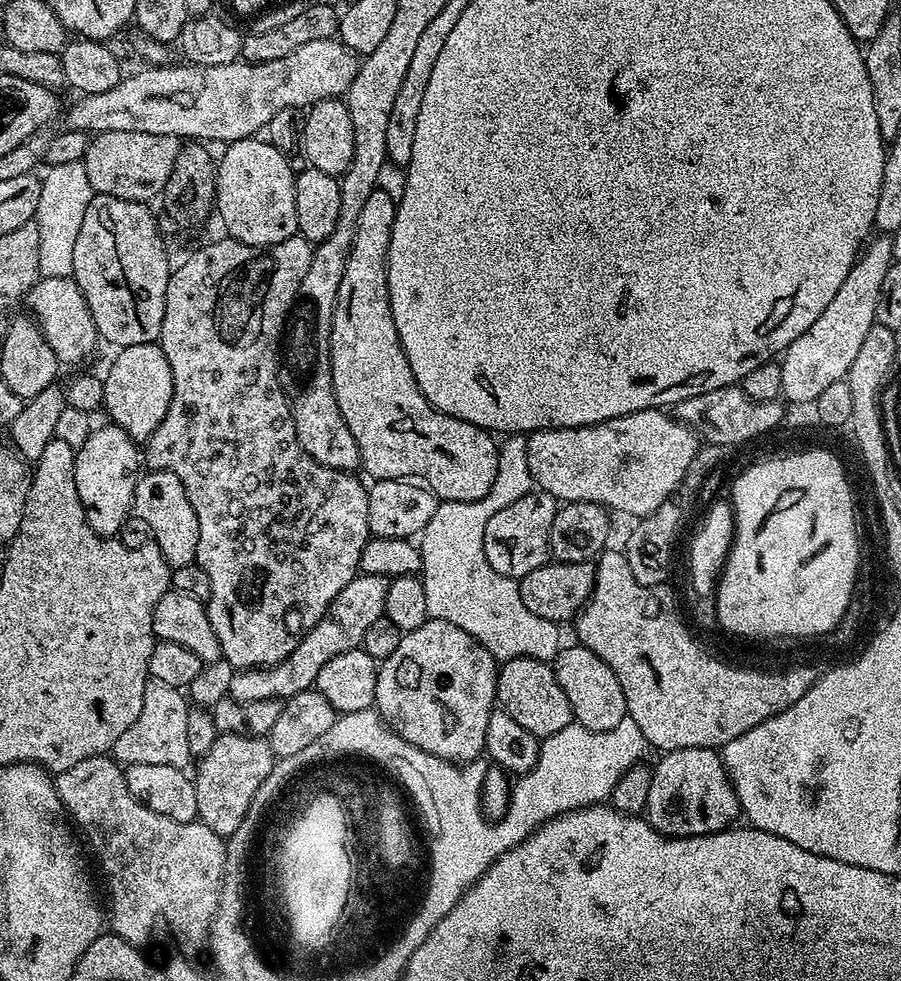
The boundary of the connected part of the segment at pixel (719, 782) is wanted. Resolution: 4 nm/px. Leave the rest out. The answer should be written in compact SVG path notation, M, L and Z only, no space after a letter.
M683 748L663 753L652 768L646 819L649 824L667 836L701 836L711 832L723 832L733 827L741 815L740 803L728 771L724 768L723 755L715 748Z

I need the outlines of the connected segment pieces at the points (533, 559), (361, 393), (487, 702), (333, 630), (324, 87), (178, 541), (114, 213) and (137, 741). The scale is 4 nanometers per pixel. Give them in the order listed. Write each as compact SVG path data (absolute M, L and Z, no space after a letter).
M533 490L527 492L518 502L510 502L503 510L498 510L490 522L486 522L484 549L486 562L511 580L520 581L530 570L538 570L543 564L549 563L550 526L554 526L554 514L558 507L555 496L549 492Z
M377 190L366 198L366 206L362 206L362 214L358 214L350 262L346 262L346 274L342 274L342 286L338 286L332 333L326 341L327 355L332 357L332 385L338 398L338 410L342 410L342 418L346 418L350 434L354 434L354 442L358 442L360 468L368 471L373 481L423 482L437 501L474 502L494 486L500 461L498 440L487 428L479 428L434 407L422 394L414 378L414 370L410 370L410 362L394 326L388 293L388 247L396 205L394 196L392 200L390 193Z
M430 618L418 630L403 633L398 650L379 665L374 707L388 727L418 750L453 762L474 760L484 752L486 722L490 722L496 704L497 671L497 657L491 656L466 630Z
M358 574L330 602L319 622L298 642L298 646L282 662L271 668L253 668L251 670L233 671L228 695L244 704L258 704L261 700L287 701L290 696L309 691L318 678L318 670L326 666L336 654L342 654L351 648L359 648L366 638L366 629L384 614L384 603L389 581L382 576L365 576Z
M334 38L314 39L284 58L252 64L237 60L228 64L198 65L185 63L184 66L156 64L147 66L121 81L105 93L81 95L72 105L63 109L59 127L65 132L113 132L158 134L187 138L198 142L222 142L229 144L236 140L251 139L258 130L263 131L277 111L286 108L305 109L318 101L337 99L345 95L359 68L359 59Z
M157 468L145 471L136 481L132 510L135 519L144 523L144 528L152 539L149 541L160 551L162 558L166 558L169 568L196 563L200 537L198 514L194 514L194 506L190 506L190 498L186 498L186 486L178 474Z
M93 195L90 206L86 206L86 218L82 218L82 230L78 230L78 239L74 241L74 266L72 267L72 279L75 280L78 290L82 292L82 298L86 298L86 306L90 310L90 318L94 318L96 335L101 341L109 340L116 344L117 349L138 346L139 344L155 344L159 341L162 330L162 318L166 314L166 286L170 275L170 263L164 253L164 244L156 233L156 220L147 203L126 198L114 198L113 196Z
M149 678L142 702L142 714L134 718L134 726L114 742L111 755L117 764L127 766L174 766L187 769L193 759L190 750L190 733L186 730L186 718L190 700L181 689Z

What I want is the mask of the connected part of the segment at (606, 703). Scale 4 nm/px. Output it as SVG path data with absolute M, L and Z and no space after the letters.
M583 646L575 647L561 647L559 649L561 652L557 654L556 660L554 659L558 686L562 686L562 694L570 698L575 723L595 732L614 730L614 726L618 726L618 722L622 722L628 715L622 686L614 670L610 670L610 666L606 666L606 662L598 658L598 654L594 654L589 648Z

